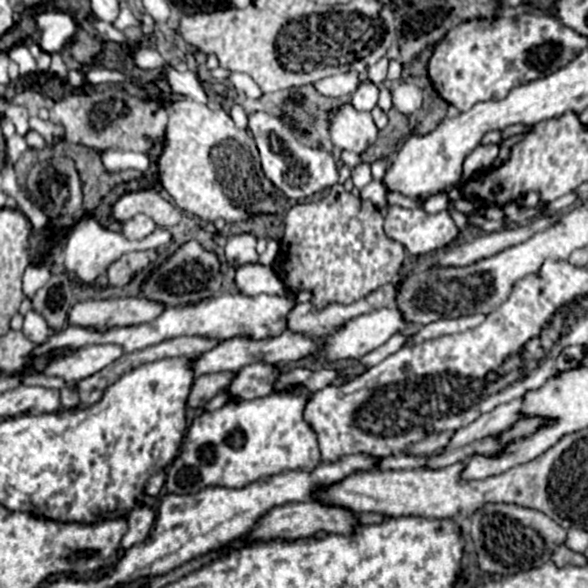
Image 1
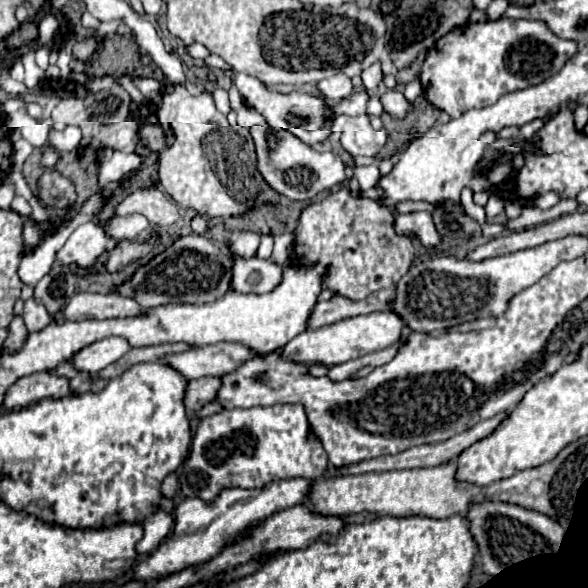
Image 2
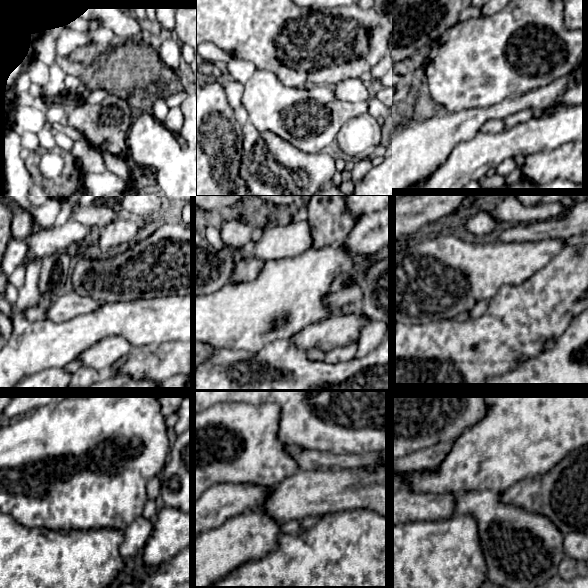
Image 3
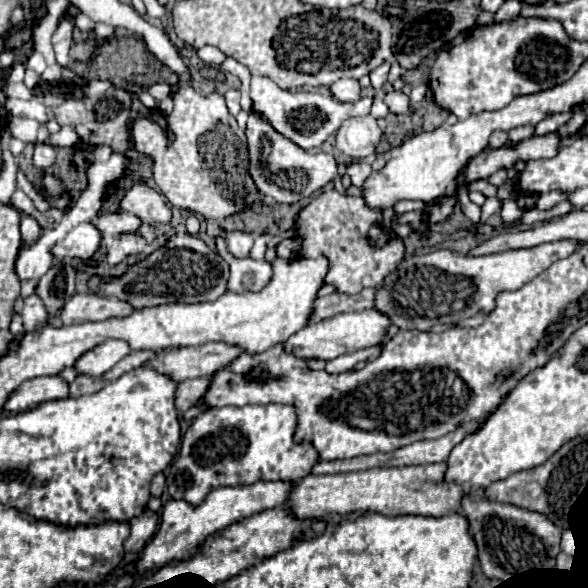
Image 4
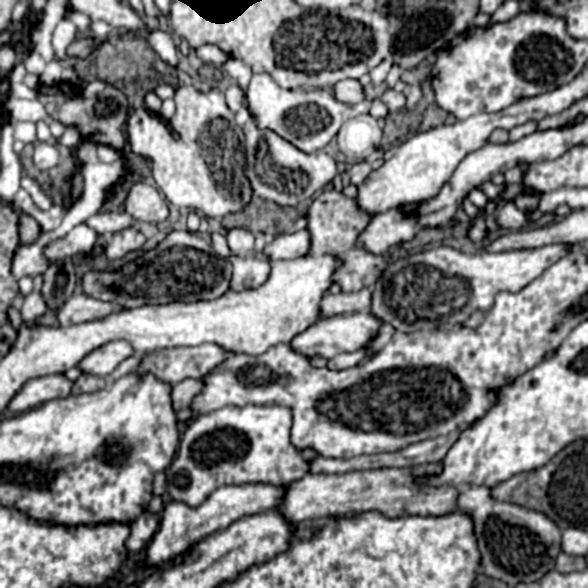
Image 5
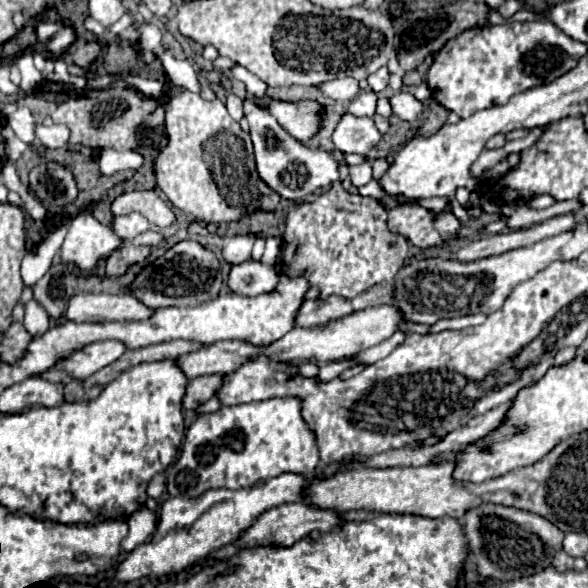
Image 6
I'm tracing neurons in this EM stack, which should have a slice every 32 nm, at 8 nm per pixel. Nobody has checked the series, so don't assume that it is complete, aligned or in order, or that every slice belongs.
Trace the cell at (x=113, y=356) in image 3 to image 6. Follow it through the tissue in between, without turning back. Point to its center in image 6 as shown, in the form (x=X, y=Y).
(x=90, y=360)

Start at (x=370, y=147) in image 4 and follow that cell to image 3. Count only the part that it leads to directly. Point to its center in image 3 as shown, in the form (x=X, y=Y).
(x=359, y=136)

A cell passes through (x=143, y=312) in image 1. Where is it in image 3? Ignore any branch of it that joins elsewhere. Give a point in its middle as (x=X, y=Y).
(x=69, y=306)

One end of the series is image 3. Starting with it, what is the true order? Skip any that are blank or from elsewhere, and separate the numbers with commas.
3, 5, 4, 2, 6, 1

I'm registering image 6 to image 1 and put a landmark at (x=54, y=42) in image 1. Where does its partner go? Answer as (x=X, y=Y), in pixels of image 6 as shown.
(x=57, y=52)

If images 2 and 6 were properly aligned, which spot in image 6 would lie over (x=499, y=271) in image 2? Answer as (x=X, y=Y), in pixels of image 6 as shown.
(x=492, y=269)

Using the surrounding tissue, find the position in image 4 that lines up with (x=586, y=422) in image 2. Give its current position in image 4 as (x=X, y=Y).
(x=578, y=420)

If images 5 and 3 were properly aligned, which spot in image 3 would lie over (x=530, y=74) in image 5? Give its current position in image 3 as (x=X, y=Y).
(x=523, y=65)

